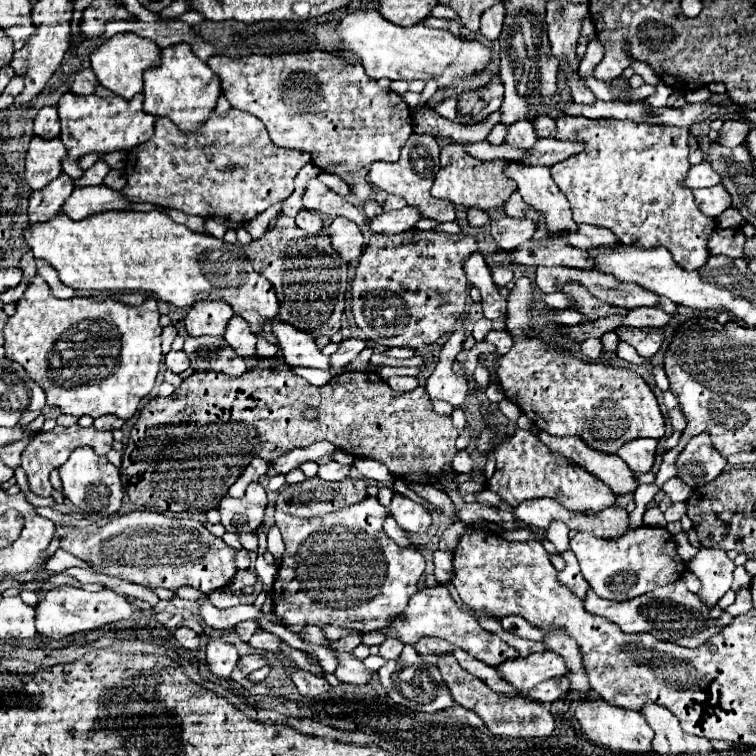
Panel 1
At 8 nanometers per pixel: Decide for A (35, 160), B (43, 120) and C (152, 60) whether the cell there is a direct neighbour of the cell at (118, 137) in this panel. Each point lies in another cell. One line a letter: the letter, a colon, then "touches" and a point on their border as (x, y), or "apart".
A: touches (64, 154)
B: touches (59, 121)
C: touches (126, 99)

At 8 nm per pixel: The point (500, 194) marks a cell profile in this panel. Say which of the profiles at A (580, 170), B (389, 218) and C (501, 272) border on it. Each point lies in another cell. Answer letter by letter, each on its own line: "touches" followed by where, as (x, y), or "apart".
A: apart
B: apart
C: apart

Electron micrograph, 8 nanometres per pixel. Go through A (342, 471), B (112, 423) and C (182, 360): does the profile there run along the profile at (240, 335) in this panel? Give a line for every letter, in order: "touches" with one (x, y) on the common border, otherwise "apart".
A: apart
B: apart
C: apart

